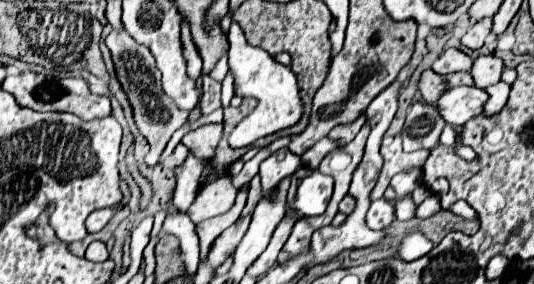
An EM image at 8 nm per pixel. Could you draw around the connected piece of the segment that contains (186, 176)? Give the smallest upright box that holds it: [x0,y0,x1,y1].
[173,152,207,212]

